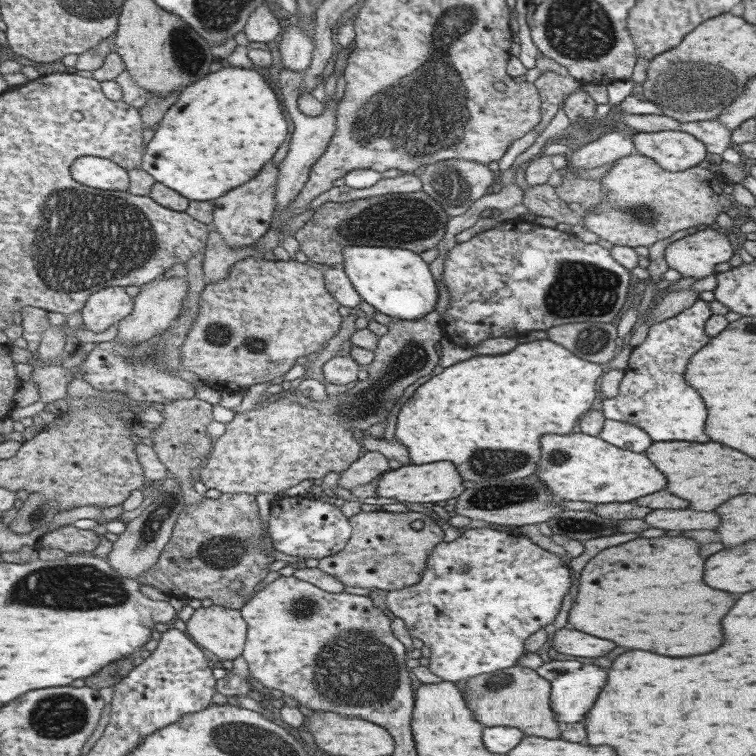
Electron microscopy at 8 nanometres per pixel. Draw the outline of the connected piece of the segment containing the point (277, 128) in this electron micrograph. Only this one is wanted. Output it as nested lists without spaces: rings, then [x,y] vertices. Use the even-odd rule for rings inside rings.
[[[222,67],[219,72],[207,74],[203,80],[183,88],[177,101],[163,115],[163,120],[146,147],[142,169],[152,174],[157,182],[185,196],[187,200],[219,199],[227,190],[241,186],[253,178],[261,166],[275,154],[287,136],[287,126],[279,110],[279,102],[267,82],[257,70]]]

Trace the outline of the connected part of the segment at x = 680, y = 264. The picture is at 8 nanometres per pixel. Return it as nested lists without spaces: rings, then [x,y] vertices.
[[[707,228],[668,244],[663,251],[663,256],[668,268],[677,270],[682,277],[703,279],[714,274],[715,264],[727,262],[733,256],[733,249],[725,234]]]

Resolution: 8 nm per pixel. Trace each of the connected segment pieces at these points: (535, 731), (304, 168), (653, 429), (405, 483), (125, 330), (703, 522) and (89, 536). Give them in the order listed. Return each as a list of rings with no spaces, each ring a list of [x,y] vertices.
[[[519,665],[502,668],[500,672],[485,672],[466,680],[464,696],[470,711],[483,727],[509,726],[518,728],[525,736],[539,736],[549,740],[560,736],[561,724],[551,707],[551,684],[533,669]]]
[[[289,92],[285,96],[287,104],[286,109],[291,118],[291,124],[295,132],[291,132],[291,144],[289,144],[289,152],[283,158],[283,162],[279,164],[278,184],[274,192],[275,200],[277,201],[277,210],[283,210],[287,204],[291,203],[298,196],[298,192],[302,190],[306,180],[309,178],[310,168],[319,158],[323,151],[329,146],[330,139],[334,136],[334,130],[337,127],[336,117],[339,115],[338,101],[333,97],[329,100],[325,99],[324,109],[319,116],[306,117],[302,112],[299,112],[297,106],[297,98],[302,94],[297,92]]]
[[[698,298],[679,314],[649,326],[642,344],[632,347],[618,393],[613,398],[599,401],[598,409],[604,418],[644,430],[652,442],[707,442],[707,436],[703,434],[705,406],[699,394],[685,384],[683,370],[689,356],[709,342],[709,336],[705,336],[705,326],[711,315],[708,302]]]
[[[447,460],[439,462],[439,464],[411,464],[402,465],[401,467],[393,470],[386,471],[381,474],[374,482],[377,487],[379,498],[393,498],[397,502],[418,502],[420,505],[425,502],[441,502],[441,500],[449,500],[449,498],[456,498],[465,490],[462,483],[462,477],[455,466]]]
[[[159,278],[153,283],[147,283],[140,287],[141,291],[134,297],[134,311],[131,316],[123,319],[119,324],[117,339],[127,343],[147,342],[154,336],[164,334],[164,331],[179,316],[182,310],[182,302],[186,296],[187,281],[184,278],[170,279]]]
[[[653,510],[642,519],[647,526],[661,530],[713,530],[719,524],[717,514],[693,510]]]
[[[65,525],[47,532],[39,540],[37,547],[59,548],[68,553],[81,551],[92,553],[101,544],[101,538],[102,536],[95,530],[83,530],[74,525]]]

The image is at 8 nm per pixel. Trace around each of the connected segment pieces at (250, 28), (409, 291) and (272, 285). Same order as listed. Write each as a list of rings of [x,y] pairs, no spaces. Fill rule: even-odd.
[[[259,5],[247,20],[245,36],[248,42],[271,42],[282,30],[279,17],[274,15],[267,5]]]
[[[348,246],[342,249],[342,261],[339,266],[353,285],[355,292],[363,302],[367,302],[381,314],[398,320],[412,321],[429,315],[437,294],[435,282],[427,264],[413,252],[405,249]]]
[[[256,256],[244,258],[229,267],[227,276],[223,280],[218,280],[214,283],[205,283],[201,289],[193,327],[185,339],[185,345],[178,349],[179,356],[176,357],[176,363],[182,366],[183,369],[194,372],[199,376],[200,380],[213,380],[213,384],[219,384],[220,391],[228,389],[231,391],[242,391],[251,386],[251,384],[267,382],[273,380],[273,378],[277,378],[277,376],[281,376],[281,374],[285,374],[285,370],[289,370],[295,364],[297,358],[307,356],[311,352],[317,352],[323,346],[323,342],[329,340],[331,336],[335,336],[335,332],[339,330],[339,324],[341,324],[341,316],[337,312],[339,306],[338,301],[334,299],[332,293],[327,289],[321,270],[308,266],[305,263],[299,263],[298,261],[269,260]]]

